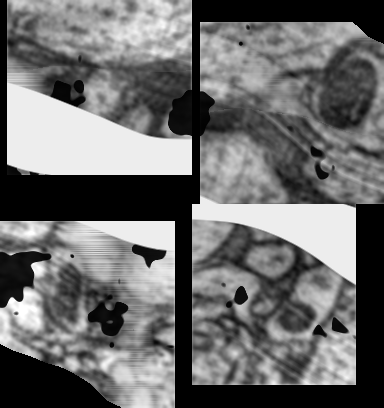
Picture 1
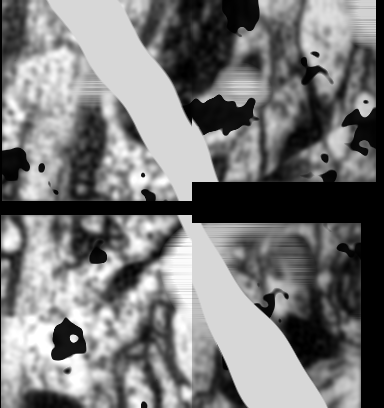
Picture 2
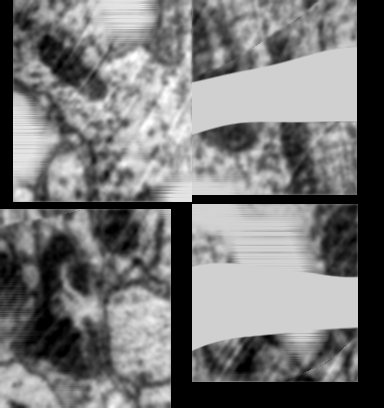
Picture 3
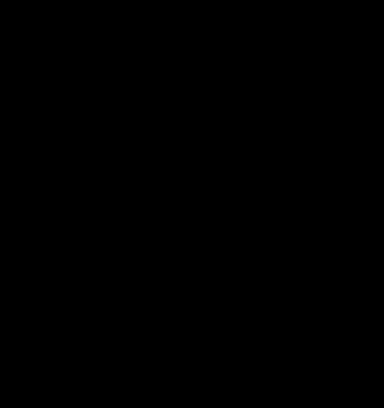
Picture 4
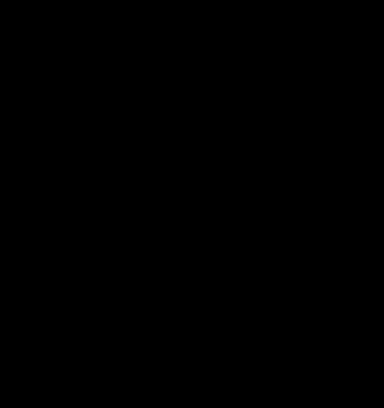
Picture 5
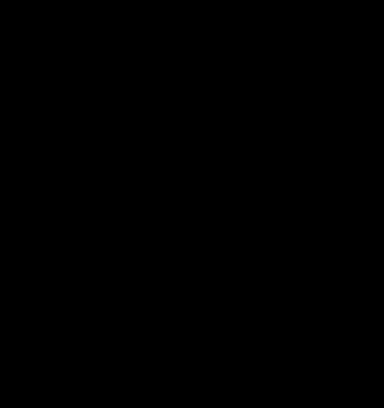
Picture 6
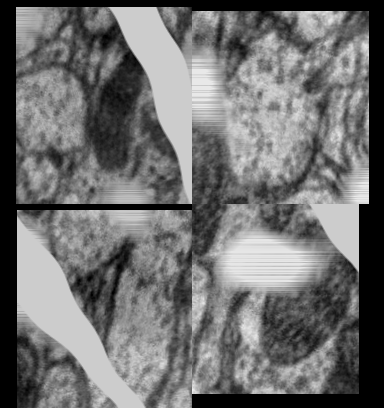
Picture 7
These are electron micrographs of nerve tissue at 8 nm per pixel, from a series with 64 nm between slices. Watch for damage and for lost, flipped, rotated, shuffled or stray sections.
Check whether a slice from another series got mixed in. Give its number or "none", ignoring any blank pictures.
1

